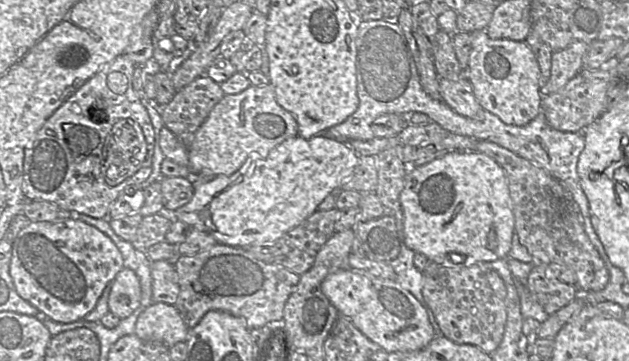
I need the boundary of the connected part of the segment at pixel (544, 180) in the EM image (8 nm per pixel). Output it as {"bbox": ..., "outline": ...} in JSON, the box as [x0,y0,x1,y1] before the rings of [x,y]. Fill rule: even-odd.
{"bbox":[476,140,610,293],"outline":[[[478,140],[476,151],[493,158],[504,170],[509,185],[515,232],[536,263],[559,263],[572,269],[581,293],[601,291],[610,274],[603,259],[591,243],[583,226],[583,217],[570,192],[546,170],[498,144]]]}

